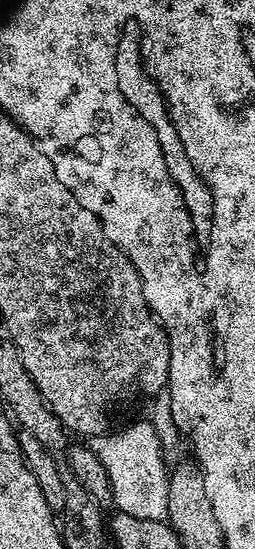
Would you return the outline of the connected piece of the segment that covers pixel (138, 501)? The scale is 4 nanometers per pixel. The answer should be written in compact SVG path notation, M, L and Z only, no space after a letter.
M149 419L127 426L118 435L108 431L88 438L87 446L99 457L111 480L116 510L139 520L163 521L168 518L169 467L165 465L161 439L161 433Z

